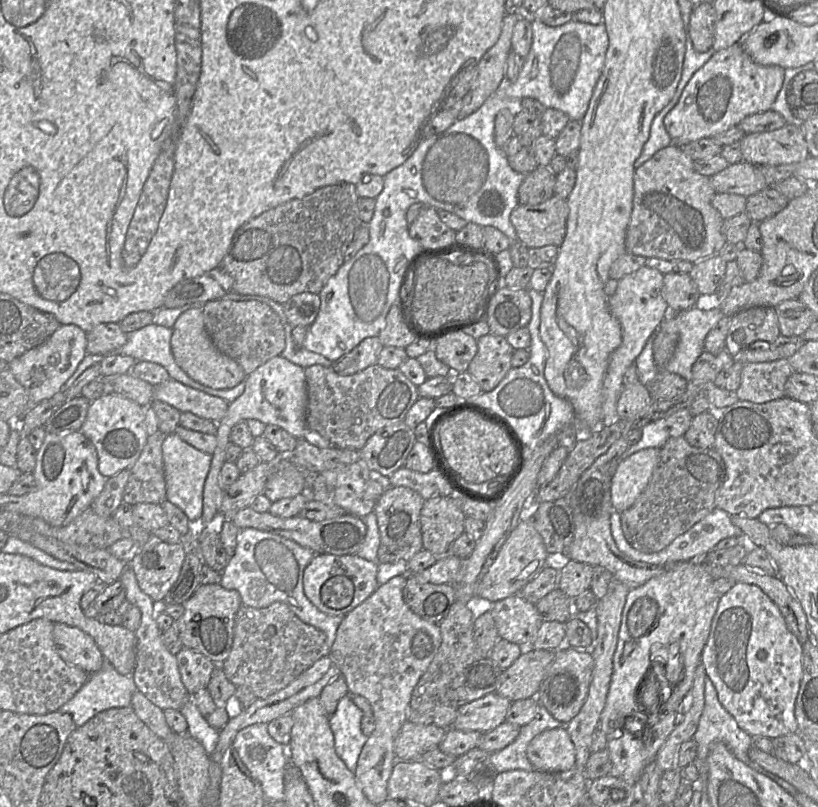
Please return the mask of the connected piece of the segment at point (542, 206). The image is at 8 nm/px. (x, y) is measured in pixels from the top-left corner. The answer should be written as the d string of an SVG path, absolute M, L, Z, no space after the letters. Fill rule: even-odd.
M558 195L537 205L519 204L510 214L510 221L519 240L527 248L559 247L566 235L569 207Z

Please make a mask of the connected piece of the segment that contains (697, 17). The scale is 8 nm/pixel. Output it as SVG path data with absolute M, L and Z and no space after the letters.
M702 2L694 7L689 18L687 36L695 51L706 52L712 47L715 20L713 4Z

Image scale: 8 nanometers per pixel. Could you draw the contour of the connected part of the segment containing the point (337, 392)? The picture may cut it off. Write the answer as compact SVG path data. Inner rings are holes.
M319 364L308 366L304 369L308 392L306 426L319 432L332 445L339 448L360 450L368 438L377 430L387 425L404 421L407 412L420 397L417 386L398 368L390 369L379 364L373 364L350 375L340 375L331 366Z

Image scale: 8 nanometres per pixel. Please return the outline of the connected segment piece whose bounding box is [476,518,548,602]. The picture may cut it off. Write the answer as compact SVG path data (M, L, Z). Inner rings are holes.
M531 518L520 520L481 579L476 595L490 602L497 602L519 594L523 587L535 579L546 567L547 555L548 552L533 520Z

